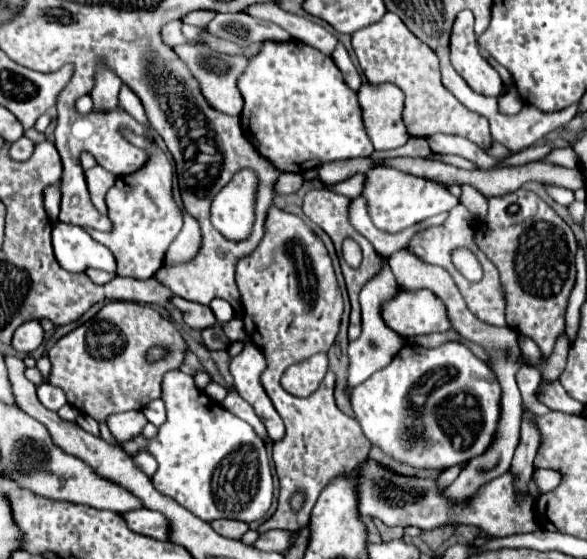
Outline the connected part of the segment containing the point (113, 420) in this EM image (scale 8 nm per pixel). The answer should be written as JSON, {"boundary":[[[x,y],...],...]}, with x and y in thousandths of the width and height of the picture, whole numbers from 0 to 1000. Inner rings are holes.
{"boundary":[[[220,735],[220,739],[186,742],[182,760],[199,789],[216,789],[240,775],[240,767],[250,760],[250,750],[244,735]]]}

